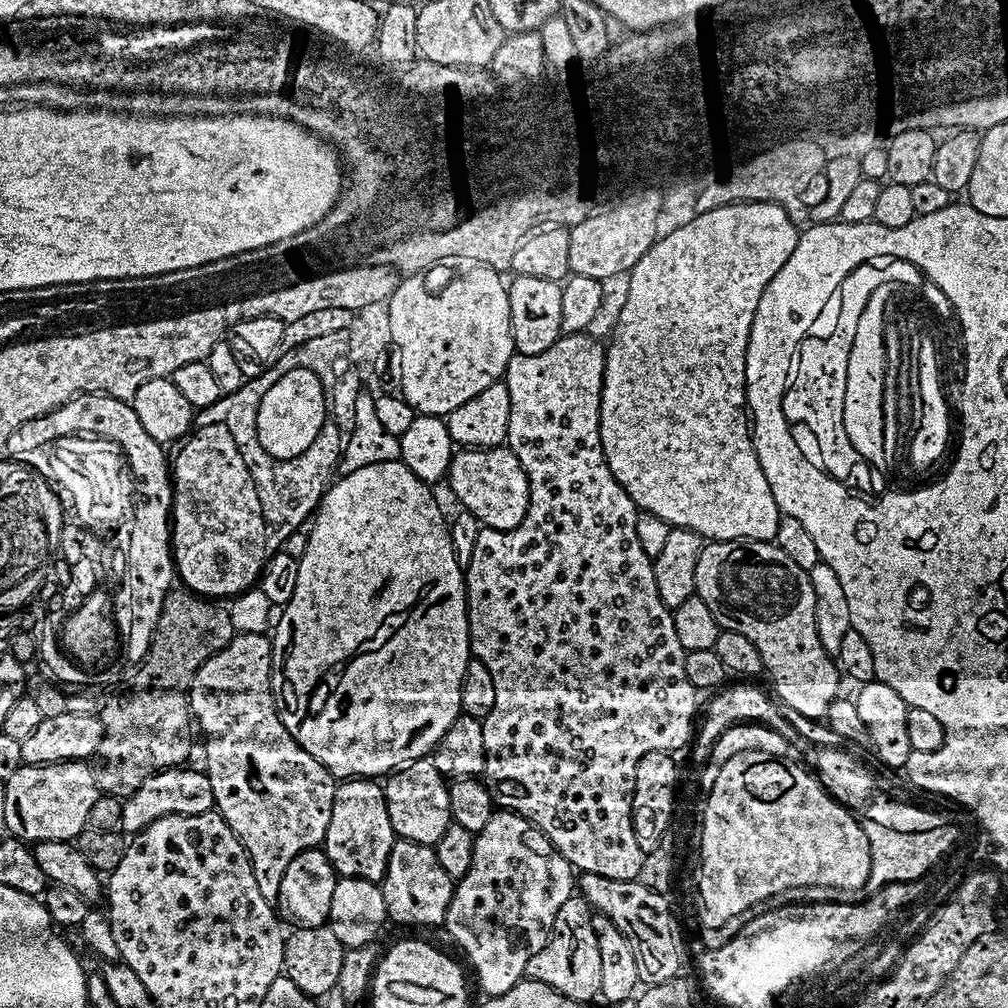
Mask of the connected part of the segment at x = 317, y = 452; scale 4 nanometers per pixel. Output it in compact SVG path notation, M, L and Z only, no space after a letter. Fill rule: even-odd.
M326 422L318 438L314 438L314 442L310 442L310 446L306 446L306 450L294 458L279 460L272 456L268 460L259 460L253 455L250 461L252 477L262 502L262 514L265 525L270 529L271 539L273 536L276 542L284 541L291 532L303 525L300 523L304 519L307 521L319 508L320 500L337 471L341 451L342 433L339 426L335 422Z

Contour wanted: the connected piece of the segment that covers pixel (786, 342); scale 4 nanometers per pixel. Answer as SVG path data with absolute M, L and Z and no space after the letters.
M829 222L827 224L812 224L808 229L799 233L794 250L790 258L770 278L762 298L758 302L758 310L754 314L754 322L748 339L746 350L746 408L750 413L750 431L752 445L756 447L758 462L763 460L801 460L804 452L798 452L797 446L790 438L790 426L784 425L781 415L782 398L784 391L788 389L784 385L784 372L788 369L788 360L792 358L792 344L800 340L800 332L812 324L812 316L820 312L820 304L828 300L828 292L836 288L836 280L852 268L852 264L858 266L863 261L869 261L872 257L872 222L866 224L845 224L843 222Z

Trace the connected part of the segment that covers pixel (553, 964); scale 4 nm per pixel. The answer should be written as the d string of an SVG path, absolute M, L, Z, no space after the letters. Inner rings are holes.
M574 894L566 898L554 918L546 946L542 946L542 950L538 950L538 954L530 958L527 979L542 982L571 1000L595 1001L600 995L602 958L598 958L598 938L594 934L592 917L593 913L583 896Z

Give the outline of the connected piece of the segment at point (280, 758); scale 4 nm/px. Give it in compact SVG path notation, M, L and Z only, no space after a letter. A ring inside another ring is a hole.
M245 632L233 635L230 643L220 652L209 656L208 660L198 670L198 674L192 679L192 691L190 693L190 712L200 723L200 728L206 735L212 736L208 740L208 745L204 748L204 760L206 771L210 778L210 786L214 790L215 811L219 812L230 826L230 830L234 830L236 837L242 842L244 849L248 851L248 857L252 863L254 870L254 882L258 882L258 890L262 894L262 898L266 898L269 902L276 902L280 899L280 887L282 886L282 874L286 874L286 866L290 866L290 862L294 862L294 858L298 854L302 854L306 850L323 845L324 835L330 826L330 810L334 806L334 794L336 793L337 781L327 770L318 763L313 756L306 754L306 750L302 750L302 746L298 746L298 742L294 742L294 738L286 730L286 726L282 726L280 715L276 712L276 702L272 699L272 642L265 633L246 634Z

